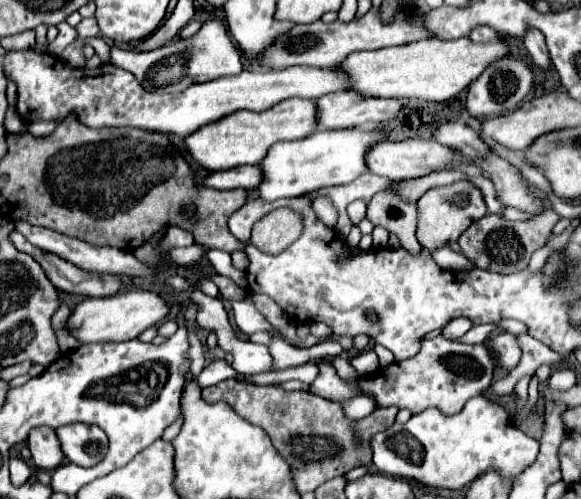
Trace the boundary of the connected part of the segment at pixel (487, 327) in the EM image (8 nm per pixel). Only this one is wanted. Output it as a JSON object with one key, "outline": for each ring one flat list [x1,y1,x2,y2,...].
{"outline":[[495,323,474,325,464,336,461,338,454,338,454,342,467,343,467,344,480,344,491,336,493,332,498,329]]}

